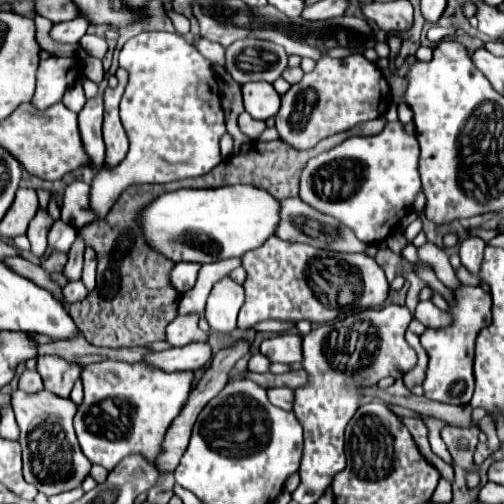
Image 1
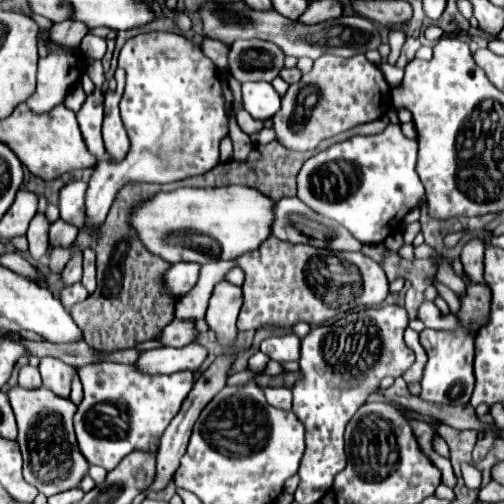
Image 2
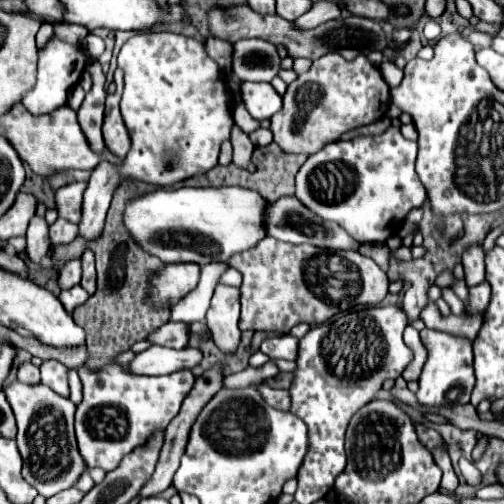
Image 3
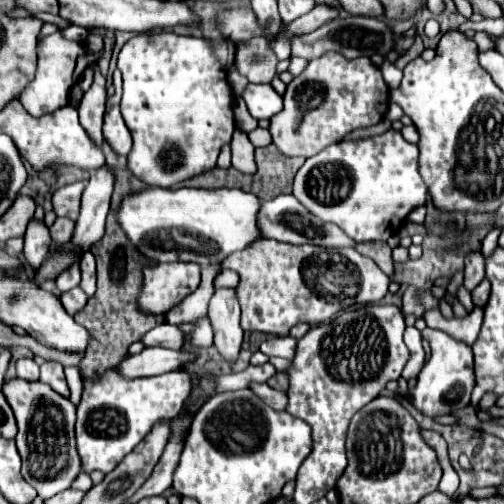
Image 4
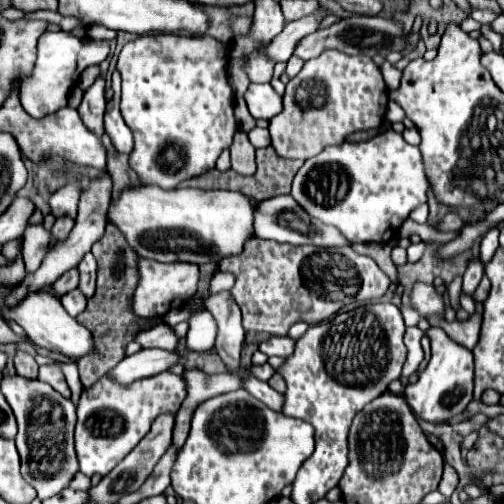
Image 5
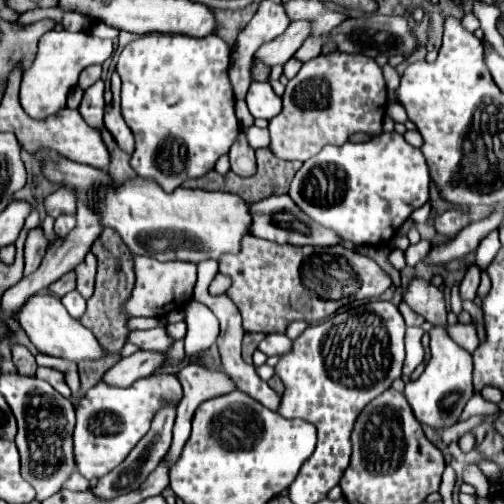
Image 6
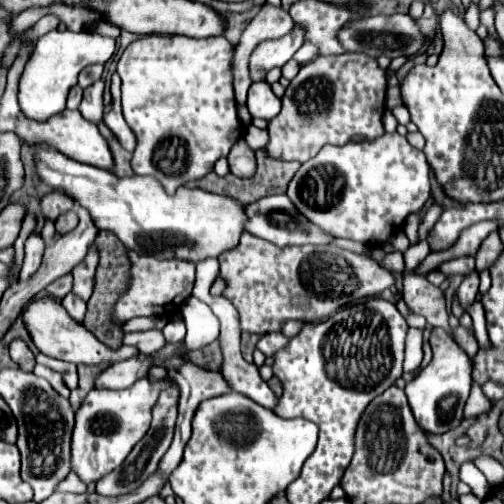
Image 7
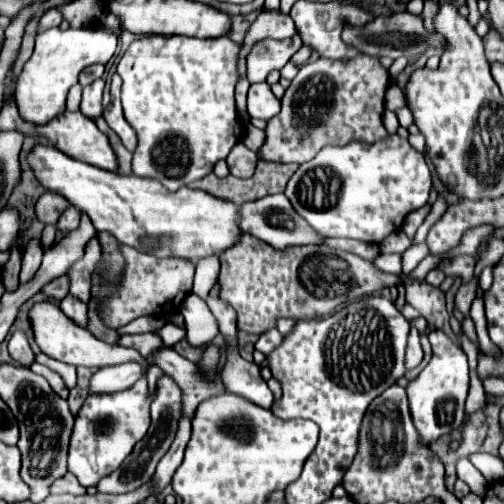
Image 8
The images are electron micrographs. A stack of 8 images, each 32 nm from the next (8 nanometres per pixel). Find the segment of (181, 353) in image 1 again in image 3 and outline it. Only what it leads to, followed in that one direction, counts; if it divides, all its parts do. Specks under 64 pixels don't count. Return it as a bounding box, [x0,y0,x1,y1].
[126,346,202,376]

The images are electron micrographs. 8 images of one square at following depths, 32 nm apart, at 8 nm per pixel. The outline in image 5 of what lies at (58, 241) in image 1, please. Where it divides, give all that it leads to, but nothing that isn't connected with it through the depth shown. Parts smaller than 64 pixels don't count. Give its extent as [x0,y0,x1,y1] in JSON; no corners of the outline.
[52,216,74,240]

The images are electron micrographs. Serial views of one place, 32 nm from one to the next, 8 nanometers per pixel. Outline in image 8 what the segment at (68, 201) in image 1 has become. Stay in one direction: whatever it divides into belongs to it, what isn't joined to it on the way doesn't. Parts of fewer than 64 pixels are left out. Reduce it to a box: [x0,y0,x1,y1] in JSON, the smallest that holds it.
[36,192,72,224]

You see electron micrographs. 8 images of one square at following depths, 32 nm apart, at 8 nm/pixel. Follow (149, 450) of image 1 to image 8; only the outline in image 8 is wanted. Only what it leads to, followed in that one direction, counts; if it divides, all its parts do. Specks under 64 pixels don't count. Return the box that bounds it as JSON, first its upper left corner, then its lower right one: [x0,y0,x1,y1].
[68,378,156,486]

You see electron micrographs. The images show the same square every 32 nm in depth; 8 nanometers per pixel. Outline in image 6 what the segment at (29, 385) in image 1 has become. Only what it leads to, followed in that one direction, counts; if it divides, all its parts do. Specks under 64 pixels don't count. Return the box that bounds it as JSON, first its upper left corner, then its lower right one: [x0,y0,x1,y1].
[12,344,38,376]

